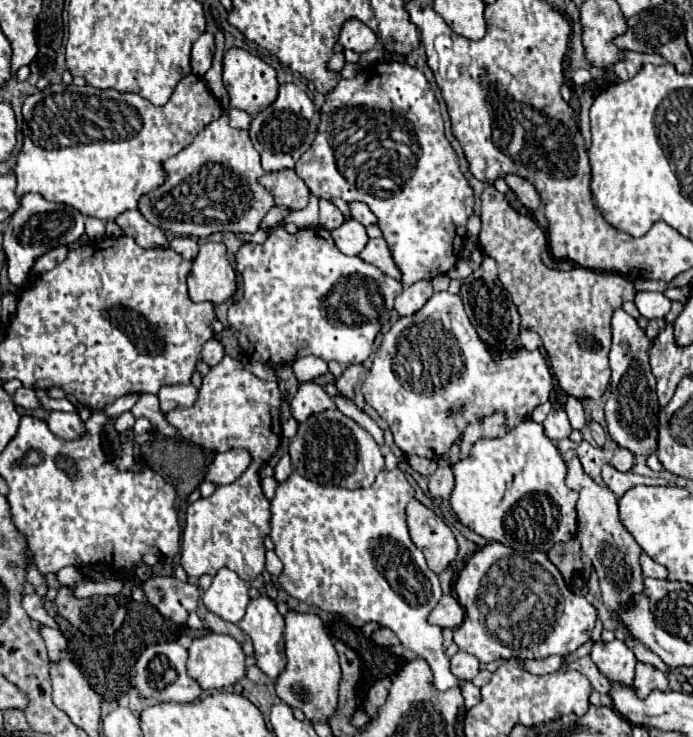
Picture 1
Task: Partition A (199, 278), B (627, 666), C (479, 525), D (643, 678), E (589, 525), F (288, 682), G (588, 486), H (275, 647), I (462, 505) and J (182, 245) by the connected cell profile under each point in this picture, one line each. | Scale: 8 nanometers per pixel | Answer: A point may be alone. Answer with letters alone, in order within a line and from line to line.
A
B
C I
D
E G
F
H
J

